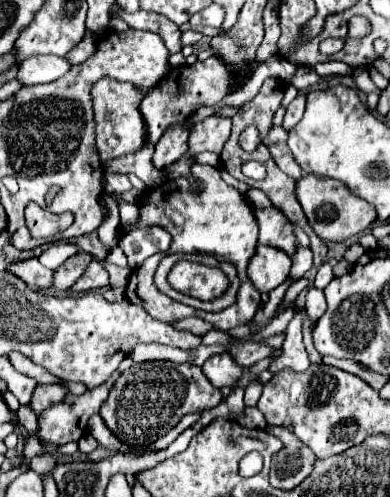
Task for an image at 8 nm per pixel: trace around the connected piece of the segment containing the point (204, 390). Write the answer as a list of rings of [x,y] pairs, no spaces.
[[[144,362],[134,364],[122,372],[120,380],[110,390],[108,400],[100,408],[100,416],[108,430],[130,448],[148,448],[170,428],[174,428],[184,414],[196,410],[208,410],[222,402],[222,394],[204,376],[200,366],[172,364],[172,362]]]

